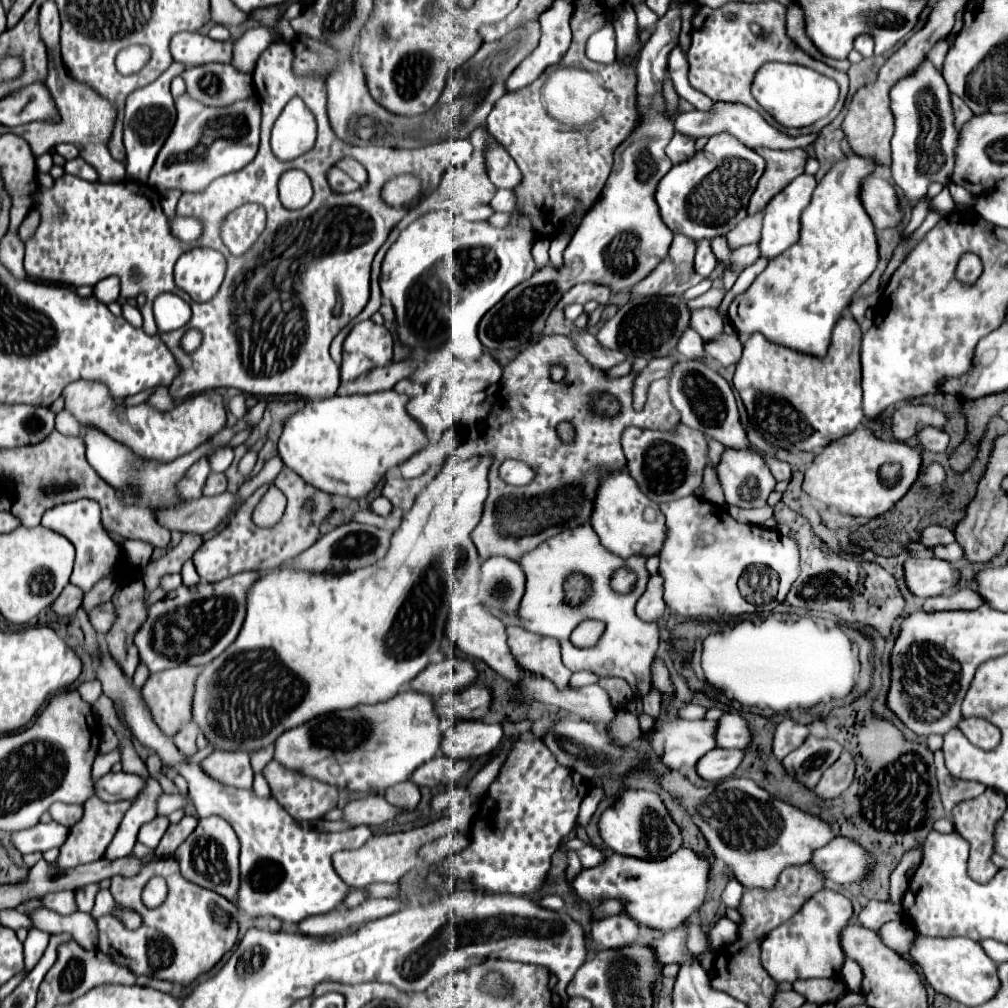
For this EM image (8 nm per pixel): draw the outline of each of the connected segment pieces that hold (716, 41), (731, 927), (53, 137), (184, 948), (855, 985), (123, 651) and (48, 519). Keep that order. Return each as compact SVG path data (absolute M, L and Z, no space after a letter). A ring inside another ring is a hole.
M728 2L720 8L708 8L708 6L700 6L696 10L696 14L690 18L690 36L692 36L692 46L688 50L688 62L690 62L690 84L694 90L706 94L708 98L712 98L714 102L740 102L746 104L748 108L754 108L756 112L760 112L766 120L772 120L774 126L780 126L772 116L766 116L766 112L760 108L760 104L752 98L750 86L754 80L754 74L760 70L762 64L768 62L788 62L788 64L802 64L802 66L810 66L812 70L818 70L820 74L836 80L836 84L840 86L840 98L838 104L834 106L834 110L824 118L824 124L832 122L840 110L844 108L846 102L846 94L848 94L848 76L844 72L838 72L830 66L826 66L824 62L808 56L806 52L802 52L800 48L796 48L792 44L792 40L786 34L786 14L784 14L782 4L774 4L774 2L764 2L764 4L748 4L748 2ZM724 12L734 12L738 14L734 22L728 22L724 16ZM750 24L760 24L760 26L770 26L770 34L766 38L756 38L750 32Z
M720 918L708 932L706 932L706 940L712 948L722 948L728 942L734 942L736 938L736 924L728 918Z
M60 64L58 72L60 72L60 88L56 84L56 92L58 90L60 92L56 96L60 100L58 102L60 122L44 122L42 120L42 122L24 124L24 126L18 126L18 136L22 136L30 144L34 158L38 158L40 154L50 152L50 146L54 146L54 144L72 142L80 150L80 156L98 170L102 182L120 182L120 180L124 180L126 178L124 164L114 160L110 150L108 150L108 142L112 138L112 130L114 130L114 124L116 124L116 106L108 98L100 96L94 88L86 86L84 82L74 80L68 74L64 64Z
M162 858L158 862L152 862L144 874L126 880L126 878L112 878L110 892L118 906L130 908L142 916L142 924L136 930L128 930L116 916L106 914L98 918L98 930L100 930L100 942L98 950L112 952L116 962L124 962L134 974L148 974L160 980L178 982L182 986L192 984L202 972L210 970L234 944L238 938L238 912L236 906L226 900L224 896L200 888L186 878L182 878L178 862L174 858ZM152 876L162 876L168 882L168 900L156 908L150 910L142 904L140 894L144 884ZM216 910L222 910L228 914L228 924L218 922Z
M846 960L844 968L842 968L842 980L848 986L848 990L852 992L860 992L860 984L862 984L862 970L858 966L856 960Z
M140 578L136 582L128 582L128 586L120 586L112 598L118 618L112 630L104 636L106 648L120 662L120 668L128 678L132 678L138 666L138 650L134 644L136 632L142 628L146 620L146 602L144 602L144 584Z
M76 500L76 502L68 502L68 504L60 504L54 506L52 510L46 510L44 518L42 518L42 526L60 532L62 536L66 536L74 548L76 548L76 562L74 562L74 572L70 582L80 586L84 592L92 590L100 580L108 578L108 576L116 576L118 580L132 580L140 574L138 568L128 566L126 554L124 554L124 544L110 538L108 530L102 524L100 518L100 504L96 500Z

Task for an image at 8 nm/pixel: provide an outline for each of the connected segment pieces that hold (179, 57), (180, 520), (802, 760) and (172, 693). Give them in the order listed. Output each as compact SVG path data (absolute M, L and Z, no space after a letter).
M178 32L170 42L170 52L176 62L184 62L186 66L198 66L206 62L230 62L232 60L232 42L216 42L210 36L202 36L198 32Z
M224 492L218 496L202 496L198 500L190 500L188 506L180 506L180 510L172 510L172 514L156 512L162 526L180 532L206 534L218 528L226 518L230 518L238 506L238 496L234 492Z
M808 736L800 748L784 758L784 766L788 774L794 770L794 776L804 782L804 786L814 788L822 772L838 760L842 750L844 748L836 740Z
M184 664L184 666L164 670L164 672L156 672L156 674L150 674L148 682L140 690L144 702L148 702L148 708L152 710L156 724L160 728L164 728L164 734L172 736L182 726L194 722L194 718L192 718L192 696L194 696L194 686L196 686L196 678L198 678L200 670L202 670L202 666L186 666Z

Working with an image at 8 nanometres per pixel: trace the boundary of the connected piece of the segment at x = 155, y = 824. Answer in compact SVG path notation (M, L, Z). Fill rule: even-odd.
M156 816L152 822L148 822L148 824L144 824L144 826L140 828L138 840L140 840L144 846L148 846L148 848L154 850L154 848L158 846L158 842L162 840L166 828L168 828L168 818Z

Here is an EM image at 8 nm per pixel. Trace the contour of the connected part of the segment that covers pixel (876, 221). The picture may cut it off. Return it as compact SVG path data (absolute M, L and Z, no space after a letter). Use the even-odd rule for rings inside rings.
M870 176L860 186L860 200L868 212L874 228L896 226L902 218L898 210L898 200L894 188L876 176Z

